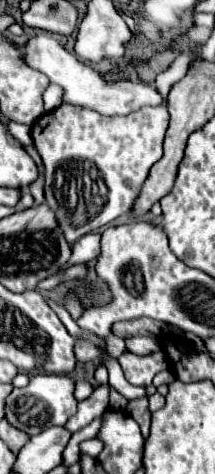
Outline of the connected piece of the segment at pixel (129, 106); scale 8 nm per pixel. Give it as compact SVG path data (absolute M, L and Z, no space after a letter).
M44 35L32 37L28 41L28 45L24 47L24 59L32 69L44 73L50 79L50 83L56 83L64 89L64 103L82 105L82 107L94 109L102 115L126 115L126 113L138 111L144 105L162 105L164 103L164 97L146 83L132 83L132 81L106 83L106 81L102 81L102 77L94 69L90 69L86 63L78 61L76 55L68 53L52 37L44 37Z

